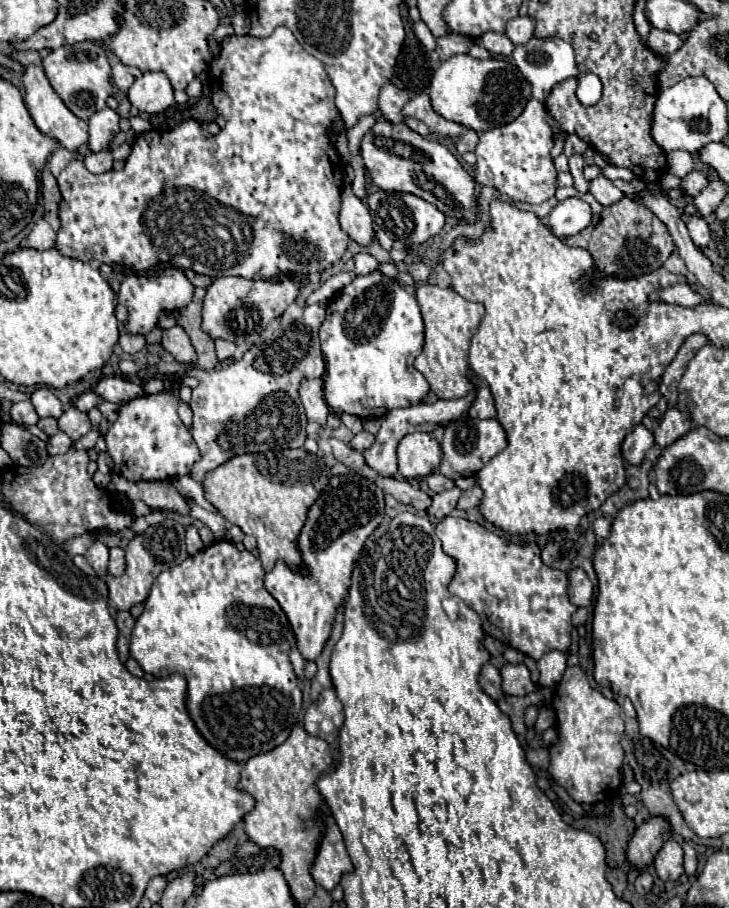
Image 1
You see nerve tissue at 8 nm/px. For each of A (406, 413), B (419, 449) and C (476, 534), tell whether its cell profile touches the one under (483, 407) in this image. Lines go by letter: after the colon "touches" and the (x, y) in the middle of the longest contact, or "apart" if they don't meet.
A: touches (474, 397)
B: apart
C: apart

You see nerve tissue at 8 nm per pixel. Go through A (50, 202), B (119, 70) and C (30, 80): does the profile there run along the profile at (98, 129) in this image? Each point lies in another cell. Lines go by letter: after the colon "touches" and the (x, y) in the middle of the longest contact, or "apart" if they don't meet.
A: apart
B: apart
C: touches (88, 132)

